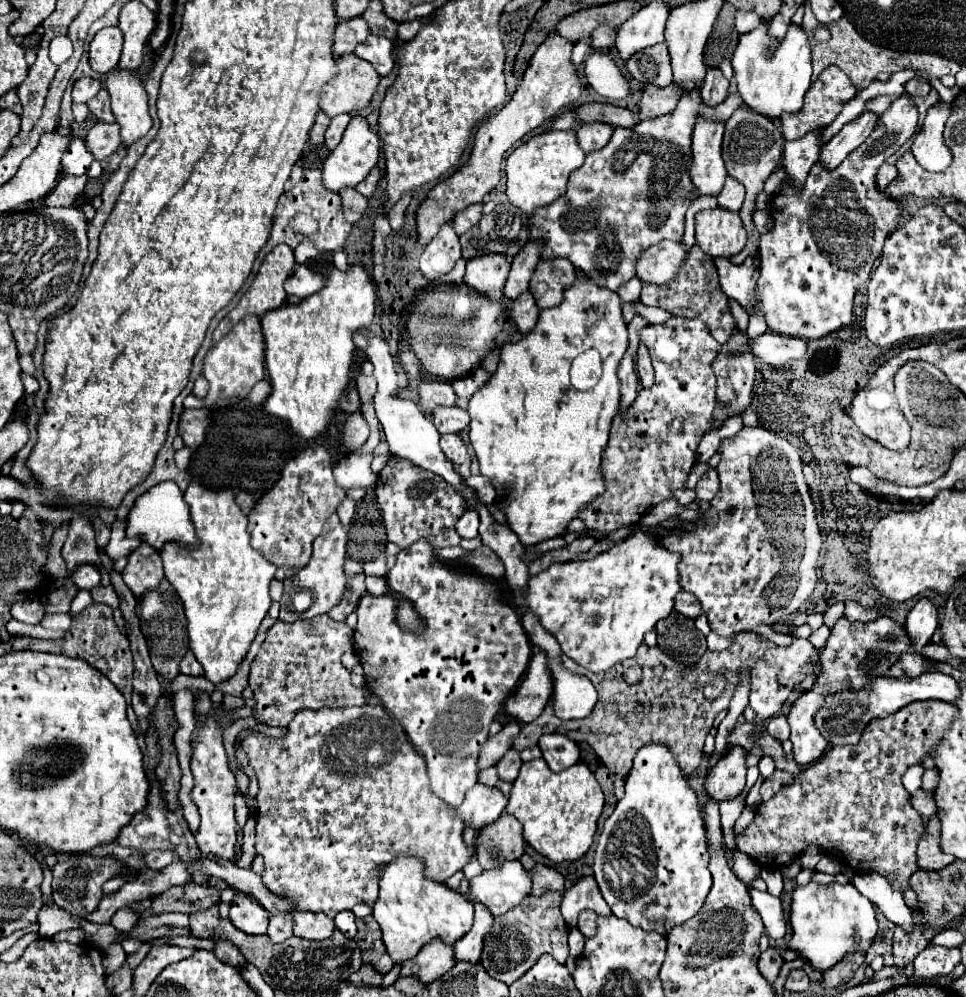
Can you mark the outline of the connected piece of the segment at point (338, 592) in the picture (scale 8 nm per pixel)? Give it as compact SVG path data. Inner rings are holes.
M332 515L326 523L324 523L324 529L320 533L320 537L316 537L314 545L312 545L312 557L310 557L310 563L300 569L294 577L286 579L286 585L288 585L288 595L280 601L282 603L282 609L280 609L280 619L282 621L288 621L288 623L294 623L294 621L300 621L300 619L312 619L320 613L328 613L342 597L344 593L344 587L346 587L346 575L344 575L344 557L346 557L346 531L338 519L338 515ZM294 591L310 591L312 593L312 607L306 609L304 613L298 613L292 609L292 603L290 603L290 597L294 595Z

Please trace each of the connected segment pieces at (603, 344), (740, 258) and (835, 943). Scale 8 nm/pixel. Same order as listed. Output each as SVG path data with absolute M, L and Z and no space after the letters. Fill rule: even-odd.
M578 273L576 275L576 281L564 289L564 297L562 297L562 303L552 307L552 309L542 309L540 315L538 315L538 323L532 331L528 331L520 341L516 343L504 343L502 349L500 349L500 363L498 363L498 369L494 375L490 375L490 381L486 381L468 401L468 415L470 415L470 443L476 451L476 457L478 457L478 463L480 463L480 473L484 477L488 477L492 481L492 485L496 487L496 493L500 497L496 497L496 503L500 505L500 509L506 513L508 517L508 523L510 523L510 529L516 531L516 535L520 537L522 545L530 547L530 545L536 545L544 539L550 539L550 537L556 537L556 535L562 535L566 531L566 525L570 519L576 517L578 509L582 505L588 505L592 501L592 497L600 495L604 491L604 481L602 481L602 475L600 475L600 461L602 461L602 453L608 445L608 437L610 437L610 427L612 427L612 421L614 421L614 415L618 413L618 403L620 403L620 386L621 382L617 377L618 365L624 357L628 349L628 331L626 331L626 323L624 323L624 315L622 315L622 299L616 291L610 291L602 285L596 285L592 283L592 279L584 273ZM586 349L598 349L600 355L602 355L602 363L604 363L604 373L600 377L600 381L596 383L594 389L590 391L578 391L572 387L570 383L570 363L576 355L580 355L582 351Z
M736 109L732 113L732 117L726 121L726 133L724 133L724 143L722 143L722 157L724 157L724 163L726 163L728 175L736 177L746 187L746 199L744 199L744 205L740 209L740 217L742 217L742 223L744 223L744 227L748 231L748 243L736 257L730 257L730 261L736 263L736 265L744 263L746 257L756 255L756 251L758 251L758 237L760 237L760 233L756 233L756 225L752 221L756 195L762 191L764 181L768 179L768 175L774 173L774 169L780 165L784 143L786 141L782 137L780 123L772 123L772 119L768 119L768 117L760 115L760 113L754 113L750 109Z
M808 883L804 887L796 887L792 893L790 925L794 931L790 947L818 971L828 971L846 953L854 953L858 949L866 951L878 931L874 903L856 891L852 883Z

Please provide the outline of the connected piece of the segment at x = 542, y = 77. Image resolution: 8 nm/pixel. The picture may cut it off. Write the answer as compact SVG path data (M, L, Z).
M550 33L546 41L536 49L534 57L528 63L528 69L524 71L524 77L512 95L510 103L506 103L498 113L494 113L488 121L484 121L476 133L474 133L474 149L470 153L470 159L466 165L462 165L452 177L438 183L426 197L426 201L418 207L418 237L422 245L428 245L432 237L438 233L440 225L450 221L454 213L460 209L480 203L486 193L490 193L498 181L500 181L500 165L504 159L504 153L520 141L526 133L540 127L550 117L558 115L560 111L570 109L582 93L582 81L576 71L576 65L572 63L572 49L576 41L568 41L566 37L560 37L558 33Z

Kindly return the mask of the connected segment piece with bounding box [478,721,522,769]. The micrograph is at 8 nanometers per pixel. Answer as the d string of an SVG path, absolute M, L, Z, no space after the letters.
M510 721L504 725L504 729L500 733L496 733L492 739L488 739L484 749L480 751L480 759L478 759L480 769L486 769L486 767L494 765L496 761L500 761L502 755L512 747L512 741L520 733L520 729L522 729L522 725L518 721Z

